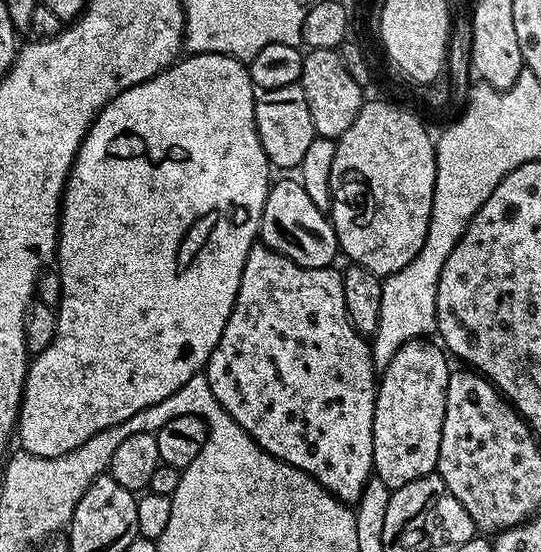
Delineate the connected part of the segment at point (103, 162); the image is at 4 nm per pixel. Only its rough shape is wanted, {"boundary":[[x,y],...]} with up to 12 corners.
{"boundary":[[121,89],[60,203],[18,443],[58,457],[207,368],[260,233],[258,91]]}

